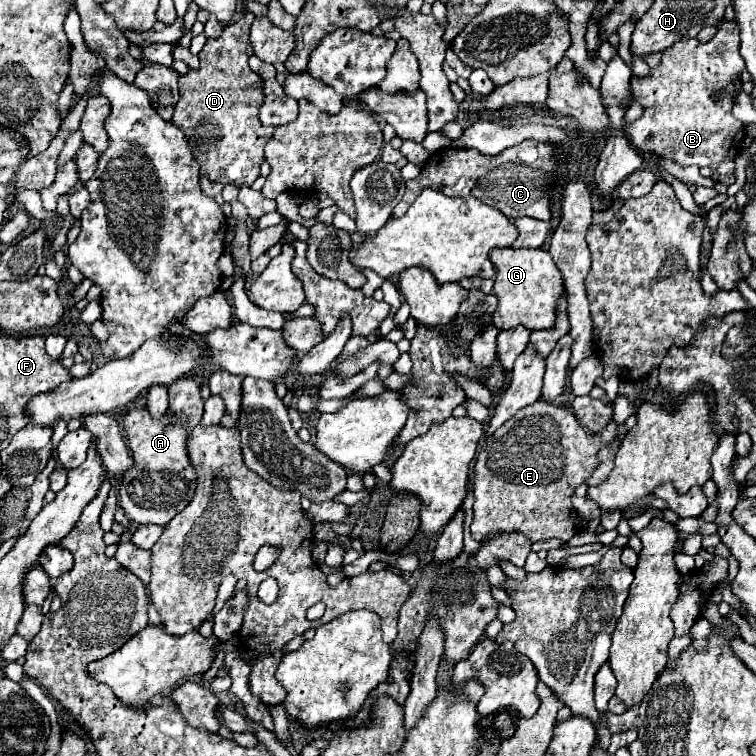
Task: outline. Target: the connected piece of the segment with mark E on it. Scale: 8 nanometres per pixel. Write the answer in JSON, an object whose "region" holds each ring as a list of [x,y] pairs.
{"region":[[[537,400],[535,404],[519,410],[519,414],[515,414],[515,418],[509,418],[499,430],[495,430],[495,434],[491,434],[489,438],[483,440],[483,446],[481,446],[481,452],[477,454],[477,460],[475,460],[475,468],[473,468],[473,496],[475,496],[475,502],[473,502],[473,524],[471,524],[471,534],[475,540],[481,540],[485,534],[489,532],[495,532],[495,530],[501,530],[501,532],[521,532],[525,534],[531,542],[539,542],[539,540],[549,540],[549,538],[559,538],[563,542],[567,542],[571,536],[575,536],[579,532],[579,518],[571,518],[571,512],[573,512],[573,504],[571,504],[571,496],[575,492],[575,488],[579,484],[583,484],[589,474],[593,472],[593,468],[597,466],[595,458],[597,458],[597,452],[603,444],[609,444],[613,440],[617,432],[617,426],[615,422],[611,422],[601,434],[589,434],[585,432],[585,428],[577,422],[575,414],[571,410],[563,410],[563,408],[557,408],[549,402],[543,402],[543,400]]]}

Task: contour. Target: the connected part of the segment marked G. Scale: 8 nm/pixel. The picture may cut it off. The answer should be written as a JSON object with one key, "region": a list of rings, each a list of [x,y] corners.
{"region":[[[495,248],[491,250],[491,262],[495,264],[495,286],[493,294],[499,298],[493,324],[499,330],[515,328],[523,324],[529,330],[547,330],[555,324],[555,304],[561,298],[565,286],[563,278],[547,250],[513,250]]]}

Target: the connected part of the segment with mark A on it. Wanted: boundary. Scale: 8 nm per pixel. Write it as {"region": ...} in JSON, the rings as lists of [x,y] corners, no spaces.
{"region":[[[131,408],[121,426],[133,456],[133,468],[121,476],[119,506],[137,524],[165,526],[193,500],[197,488],[197,474],[187,452],[189,426],[185,420],[175,420],[171,410],[167,410],[165,418],[155,420],[147,408]]]}

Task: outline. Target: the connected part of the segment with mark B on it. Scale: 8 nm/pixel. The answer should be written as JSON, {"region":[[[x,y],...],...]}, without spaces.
{"region":[[[725,20],[719,24],[715,38],[707,44],[701,44],[697,38],[683,38],[671,50],[665,50],[661,56],[661,64],[651,68],[651,72],[643,78],[631,78],[633,100],[643,106],[643,116],[633,124],[623,122],[623,130],[627,138],[637,150],[647,150],[659,158],[669,158],[679,162],[681,166],[709,166],[719,174],[719,182],[733,184],[735,182],[735,158],[741,152],[741,142],[745,138],[743,124],[731,114],[737,94],[743,90],[743,82],[739,78],[745,62],[739,54],[739,26],[735,20]]]}

